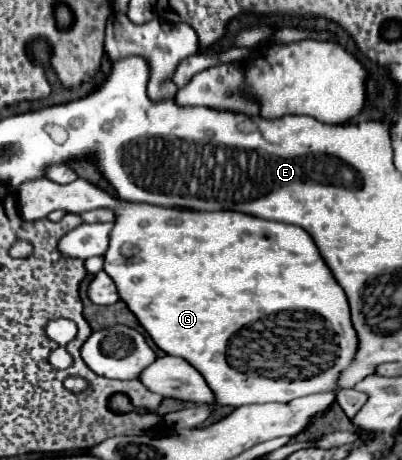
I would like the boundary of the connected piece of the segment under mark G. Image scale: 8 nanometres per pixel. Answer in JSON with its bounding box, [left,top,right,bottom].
[17,179,359,407]

